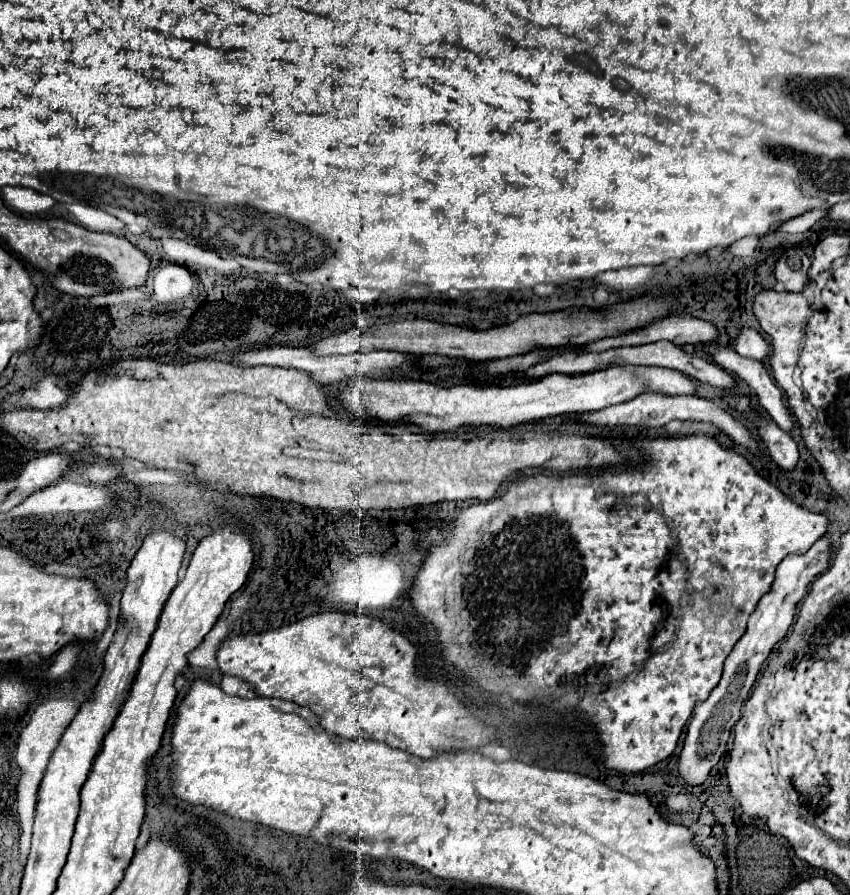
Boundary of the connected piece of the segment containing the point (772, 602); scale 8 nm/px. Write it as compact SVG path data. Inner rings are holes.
M823 536L819 538L807 554L801 556L787 556L775 572L775 582L773 588L767 596L761 598L761 604L757 606L757 610L751 614L749 618L749 626L747 632L743 634L743 638L735 644L731 656L725 660L725 668L723 668L723 678L721 682L713 688L713 692L709 694L707 700L697 702L695 710L693 710L693 718L691 724L687 728L687 738L685 738L685 746L681 750L679 756L679 776L689 784L689 786L699 786L707 780L709 772L713 770L713 766L721 760L721 756L725 754L727 748L727 740L731 734L731 728L735 726L735 722L741 718L741 706L749 696L749 690L753 686L753 682L757 680L757 674L761 670L761 664L767 660L767 656L771 654L771 648L785 638L789 626L793 624L793 616L795 616L795 608L797 602L807 594L807 586L809 582L827 570L827 560L831 556L831 548L829 548L829 540Z

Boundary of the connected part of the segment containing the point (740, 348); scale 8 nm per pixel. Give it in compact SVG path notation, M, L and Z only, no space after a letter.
M741 328L741 332L735 338L735 352L745 356L745 358L755 358L755 360L765 360L769 354L769 346L765 338L751 328Z

